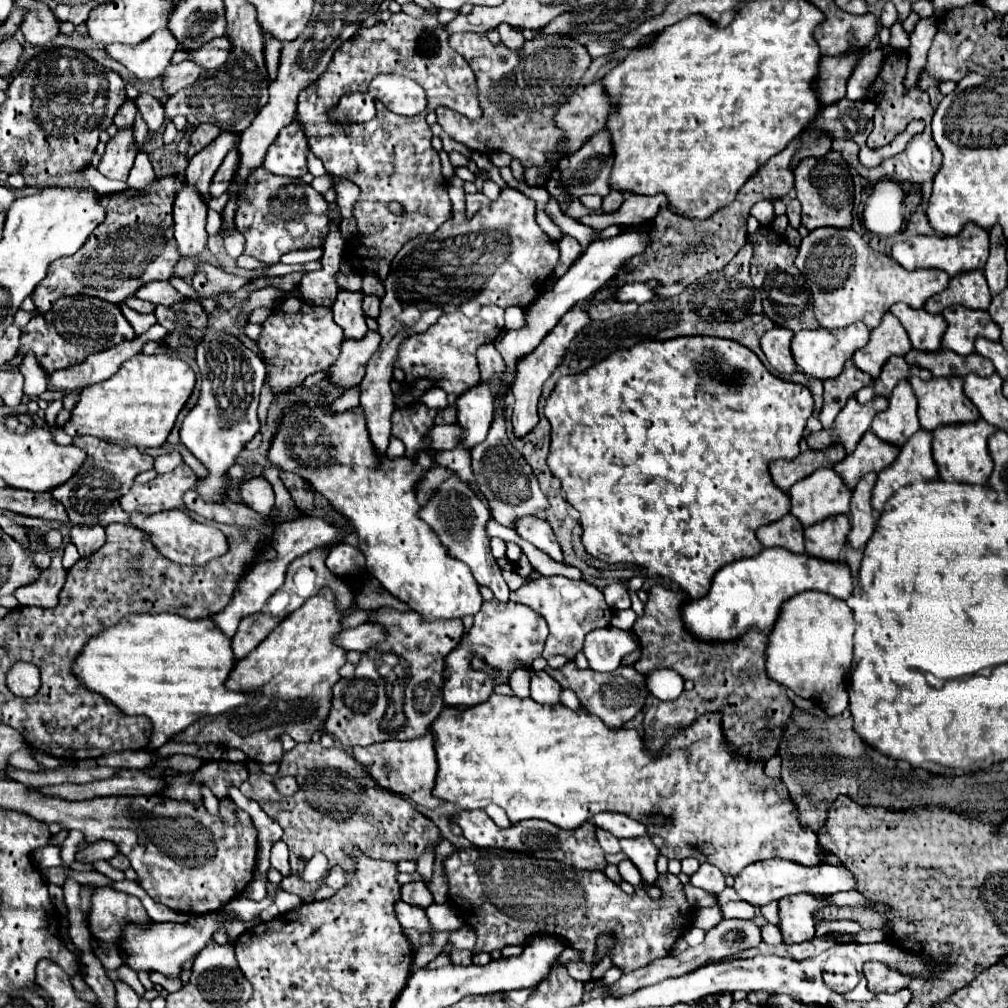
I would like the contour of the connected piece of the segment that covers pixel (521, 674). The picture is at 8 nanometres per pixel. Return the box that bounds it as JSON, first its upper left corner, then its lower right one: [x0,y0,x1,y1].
[508,670,530,698]

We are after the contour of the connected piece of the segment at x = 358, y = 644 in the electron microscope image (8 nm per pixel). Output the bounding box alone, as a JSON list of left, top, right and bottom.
[334,624,386,652]

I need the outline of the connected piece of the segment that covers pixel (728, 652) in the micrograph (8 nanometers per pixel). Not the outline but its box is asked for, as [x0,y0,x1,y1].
[632,586,794,760]

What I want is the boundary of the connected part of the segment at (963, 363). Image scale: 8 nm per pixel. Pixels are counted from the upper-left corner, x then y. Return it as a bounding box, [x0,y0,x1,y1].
[906,350,994,376]

